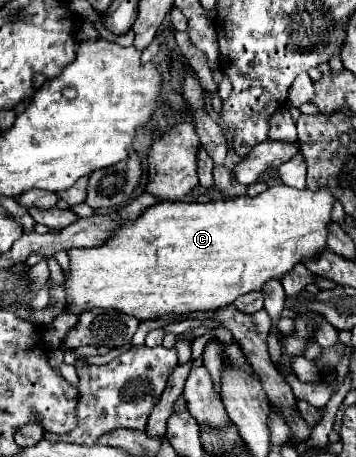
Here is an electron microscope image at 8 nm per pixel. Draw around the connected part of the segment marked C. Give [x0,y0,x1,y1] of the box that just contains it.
[67,185,335,321]

